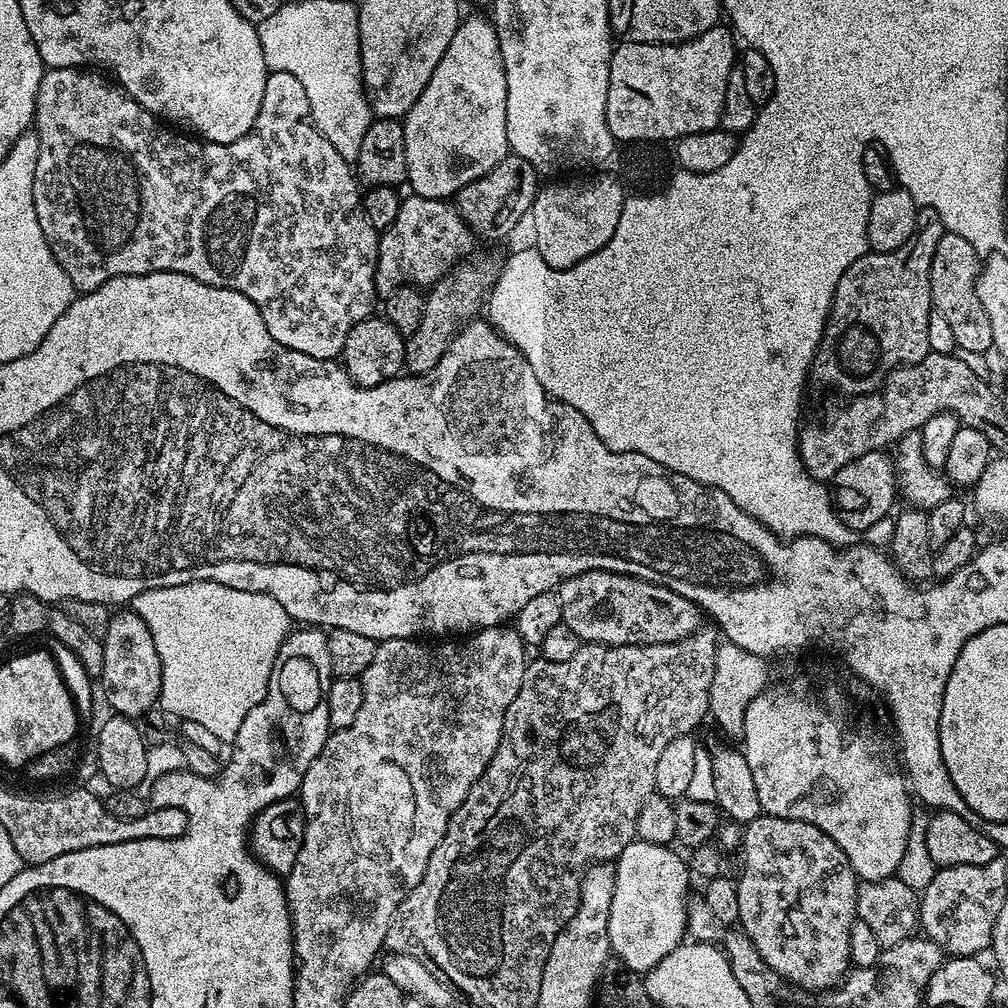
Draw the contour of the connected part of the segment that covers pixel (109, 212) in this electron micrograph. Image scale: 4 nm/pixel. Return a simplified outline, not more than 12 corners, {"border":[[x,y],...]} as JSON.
{"border":[[294,74],[179,136],[38,86],[34,210],[76,287],[186,274],[336,360],[377,228]]}

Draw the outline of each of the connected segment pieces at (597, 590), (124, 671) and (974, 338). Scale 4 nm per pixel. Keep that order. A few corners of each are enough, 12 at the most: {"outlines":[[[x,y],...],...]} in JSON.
{"outlines":[[[583,572],[558,589],[589,644],[673,644],[701,609],[666,586]],[[113,611],[99,679],[111,711],[147,717],[162,666],[146,622]],[[945,232],[934,250],[932,307],[956,347],[988,354],[980,253]]]}

